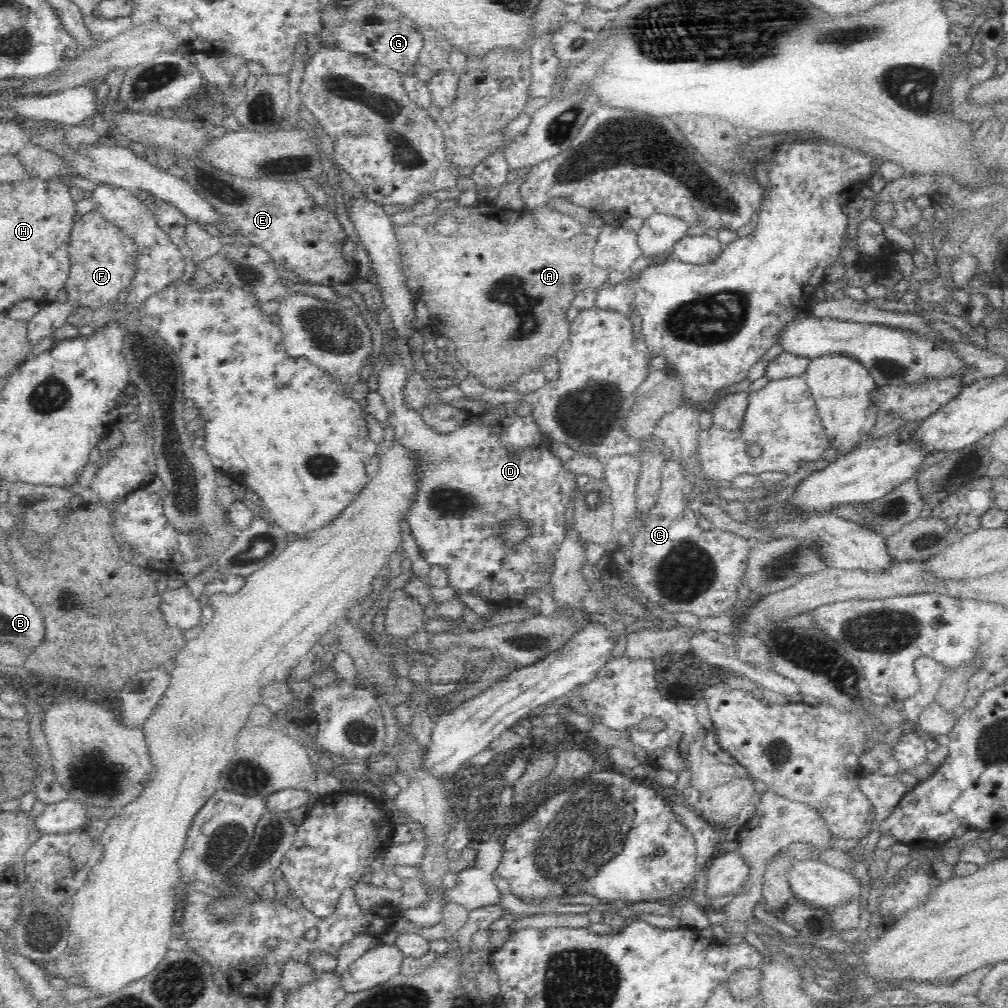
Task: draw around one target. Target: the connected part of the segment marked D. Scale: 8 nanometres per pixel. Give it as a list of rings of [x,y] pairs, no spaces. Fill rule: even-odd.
[[[375,319],[381,329],[381,342],[379,344],[380,354],[379,361],[377,363],[378,372],[378,392],[382,395],[388,410],[390,411],[391,427],[395,433],[395,441],[398,445],[402,446],[412,457],[412,461],[416,463],[415,480],[416,482],[416,498],[414,502],[410,504],[410,508],[405,510],[405,520],[407,537],[409,539],[409,547],[411,548],[412,555],[416,559],[417,565],[424,570],[424,567],[440,566],[446,570],[448,574],[450,588],[455,588],[459,592],[468,590],[474,596],[482,598],[491,609],[493,618],[498,617],[498,613],[501,608],[512,608],[512,606],[521,606],[522,602],[528,598],[529,594],[536,594],[535,590],[540,590],[544,586],[550,586],[551,575],[555,566],[555,558],[558,550],[560,550],[560,544],[566,540],[566,530],[571,520],[570,509],[572,499],[580,485],[579,476],[575,472],[565,470],[565,455],[561,455],[559,458],[556,456],[550,456],[548,452],[548,446],[554,446],[550,439],[544,440],[545,435],[541,434],[532,416],[525,411],[525,405],[520,402],[508,402],[498,404],[498,406],[486,406],[483,408],[475,408],[475,413],[466,427],[461,427],[459,430],[454,430],[452,433],[439,434],[433,429],[430,429],[419,410],[413,408],[406,408],[403,401],[403,392],[405,384],[408,382],[408,378],[412,371],[412,367],[407,364],[407,360],[404,358],[402,342],[392,326],[389,325],[386,319]],[[508,520],[521,520],[527,524],[527,537],[524,537],[517,545],[508,545],[508,539],[504,535],[502,526],[506,526]]]

